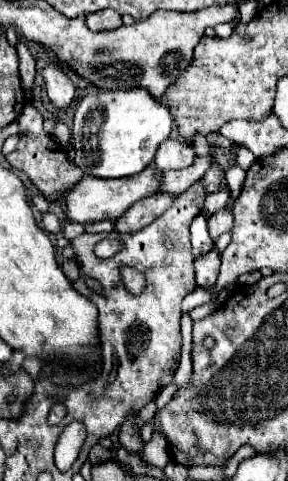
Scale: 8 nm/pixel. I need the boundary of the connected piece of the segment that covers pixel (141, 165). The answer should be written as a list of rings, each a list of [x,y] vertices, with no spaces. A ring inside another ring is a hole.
[[[145,88],[101,90],[87,94],[73,116],[75,164],[85,176],[125,178],[145,170],[163,140],[169,138],[173,116],[165,104],[151,98]]]

